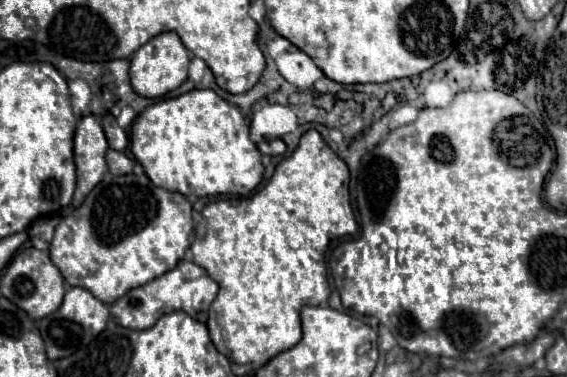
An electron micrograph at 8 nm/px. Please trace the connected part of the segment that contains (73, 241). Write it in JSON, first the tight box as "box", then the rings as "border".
{"box":[50,174,192,304],"border":[[[106,174],[104,180],[84,198],[82,206],[64,216],[56,226],[50,246],[50,260],[58,266],[68,286],[84,286],[104,304],[112,304],[128,290],[172,270],[176,262],[184,258],[184,252],[190,246],[192,232],[192,206],[182,194],[154,186],[146,176]]]}

